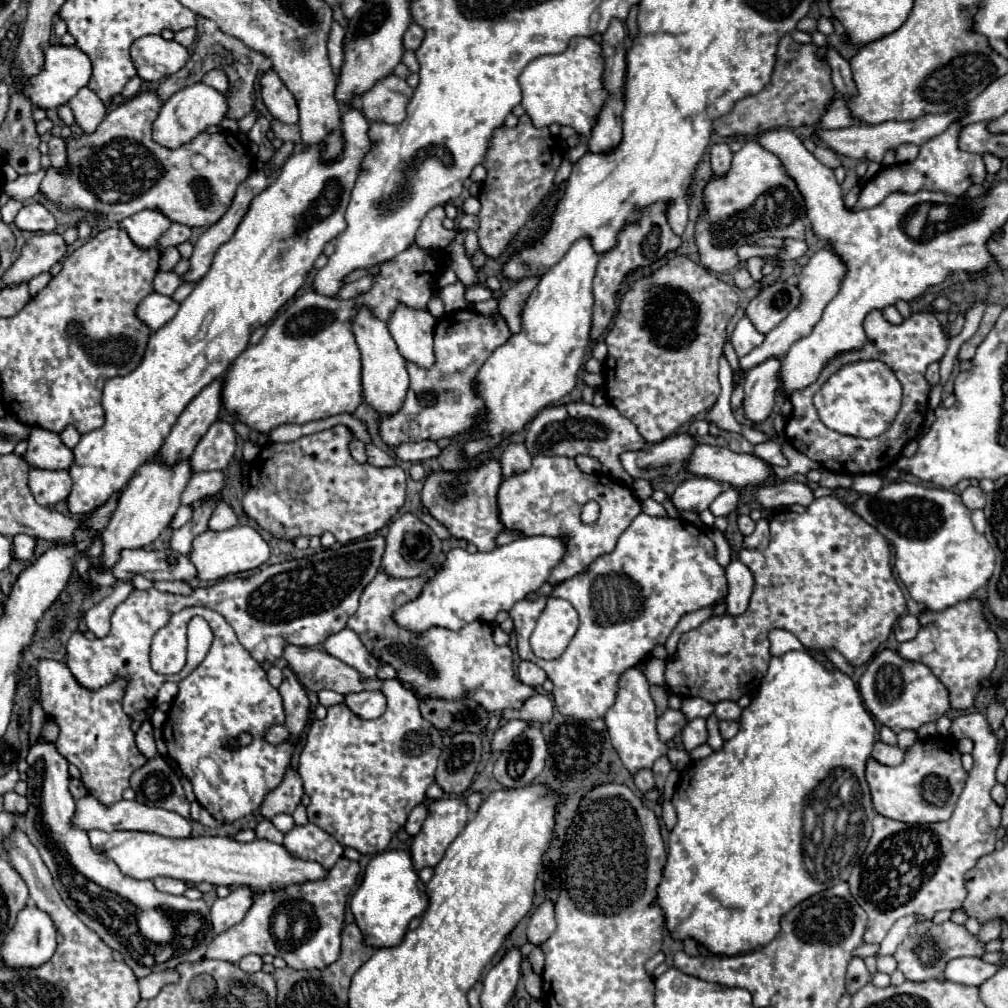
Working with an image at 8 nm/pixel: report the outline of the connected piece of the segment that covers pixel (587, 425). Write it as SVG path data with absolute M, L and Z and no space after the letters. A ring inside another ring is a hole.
M547 406L529 424L525 446L531 456L595 456L603 464L604 474L631 486L634 479L623 470L619 456L629 450L641 450L645 446L645 440L637 432L635 424L613 406Z

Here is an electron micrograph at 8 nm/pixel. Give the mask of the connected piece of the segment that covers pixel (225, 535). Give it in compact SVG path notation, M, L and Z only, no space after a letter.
M235 526L235 528L223 530L223 532L207 530L193 540L193 550L189 554L189 560L197 568L197 578L209 582L209 580L219 580L229 574L253 570L253 568L265 564L269 560L269 546L261 538L261 534L257 530L253 530L251 526Z

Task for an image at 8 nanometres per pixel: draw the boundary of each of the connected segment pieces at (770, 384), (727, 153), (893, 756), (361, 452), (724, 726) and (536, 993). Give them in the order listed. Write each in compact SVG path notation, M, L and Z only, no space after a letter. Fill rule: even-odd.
M767 358L759 366L751 368L745 380L745 414L751 422L763 422L777 396L777 378L779 378L779 358Z
M715 144L711 148L711 168L715 174L725 174L729 170L733 152L729 150L727 144Z
M879 740L879 742L875 742L871 756L885 766L897 766L903 760L903 750L899 746L891 746L891 744L885 744Z
M353 438L353 440L349 442L349 450L351 450L351 456L353 456L357 462L365 462L365 460L367 460L367 456L365 456L365 444L363 444L361 440Z
M723 720L723 722L719 722L719 730L721 730L723 740L729 740L729 738L733 738L737 734L739 722L737 720Z
M523 960L523 964L521 964L521 976L523 976L523 984L525 984L527 992L533 998L539 998L541 996L541 978L537 974L533 974L533 968L531 968L529 960Z

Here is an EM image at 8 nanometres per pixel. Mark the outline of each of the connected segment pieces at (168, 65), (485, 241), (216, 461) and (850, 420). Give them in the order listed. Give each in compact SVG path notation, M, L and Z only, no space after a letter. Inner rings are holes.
M161 36L137 38L133 42L131 56L137 74L147 82L171 76L189 60L187 48L183 48L175 40L165 40Z
M527 114L519 118L515 128L495 128L489 148L483 158L487 178L481 184L481 212L479 212L479 246L481 250L497 258L515 236L515 232L527 222L529 214L541 204L541 200L553 188L555 172L561 164L561 148L549 134L549 128L535 128Z
M213 422L207 434L199 440L189 464L191 472L209 472L209 470L223 470L233 458L235 452L235 430L227 422Z
M877 360L857 362L835 372L815 394L815 408L825 426L851 436L875 438L883 434L901 408L901 384L889 366Z

